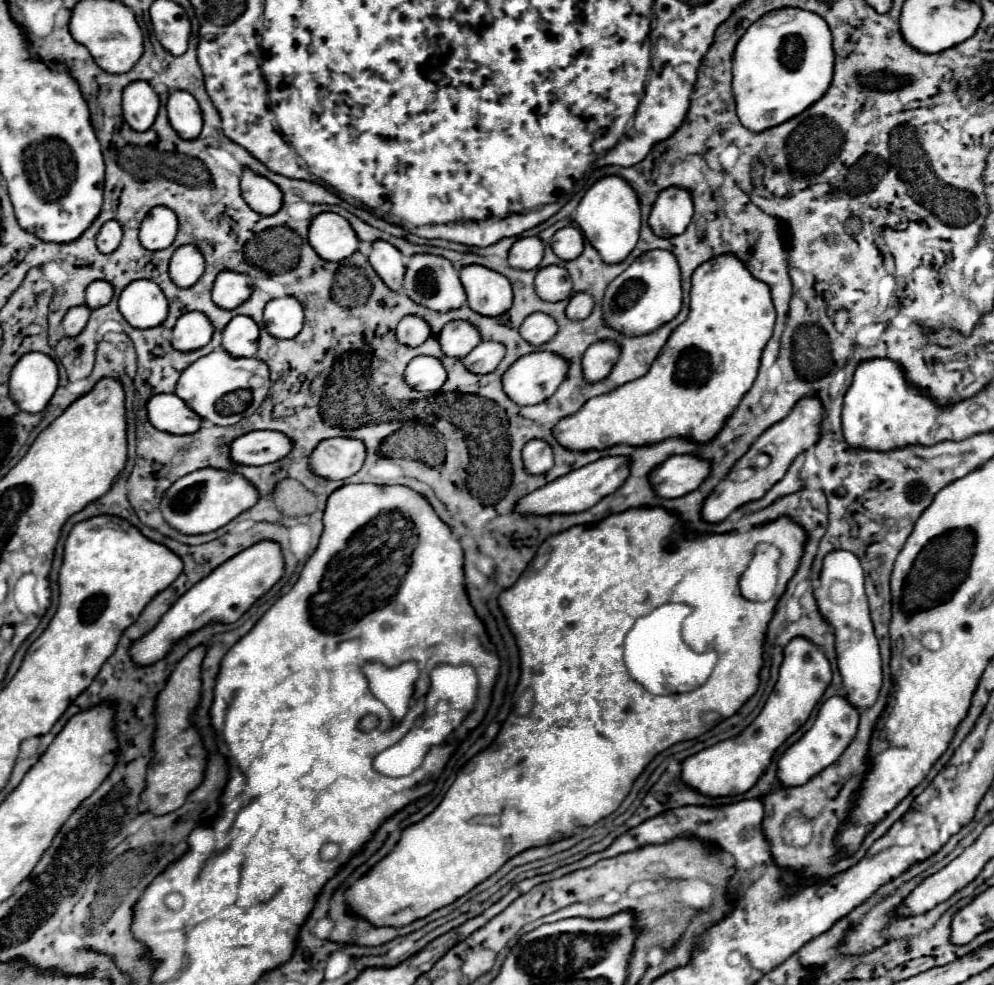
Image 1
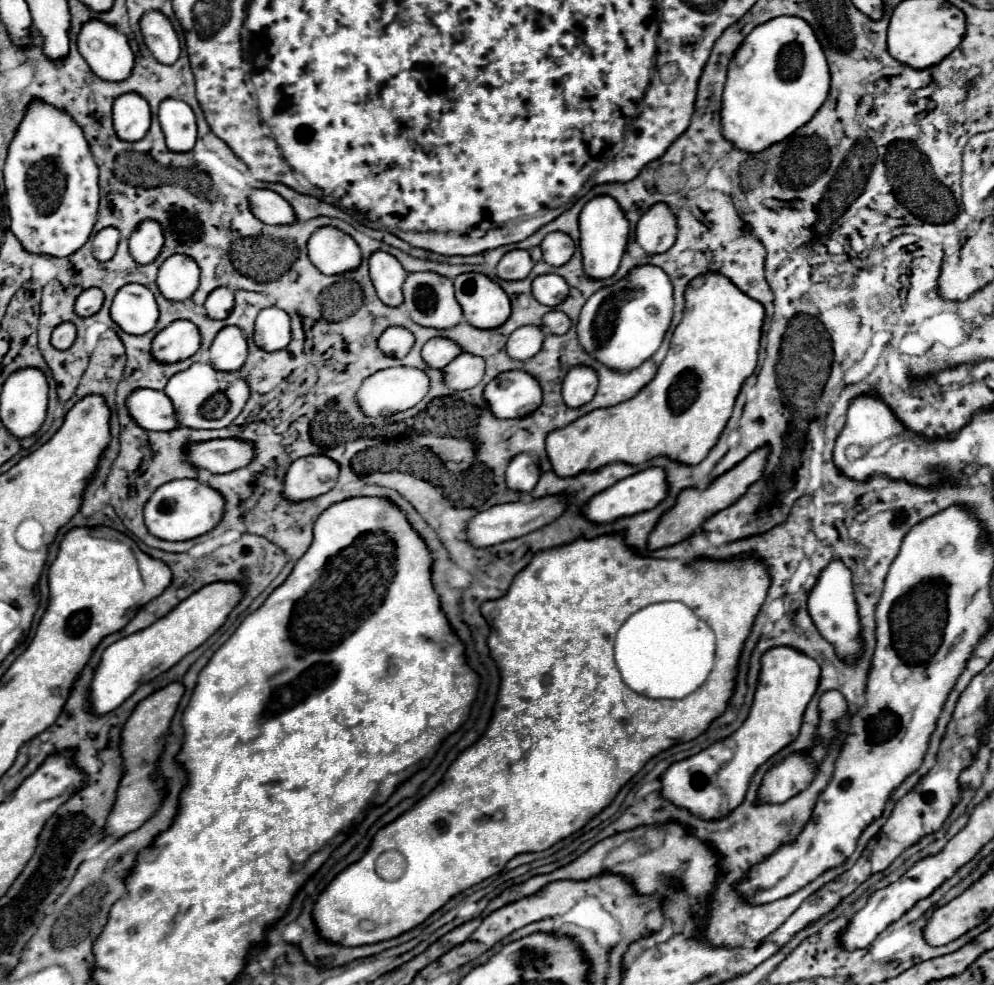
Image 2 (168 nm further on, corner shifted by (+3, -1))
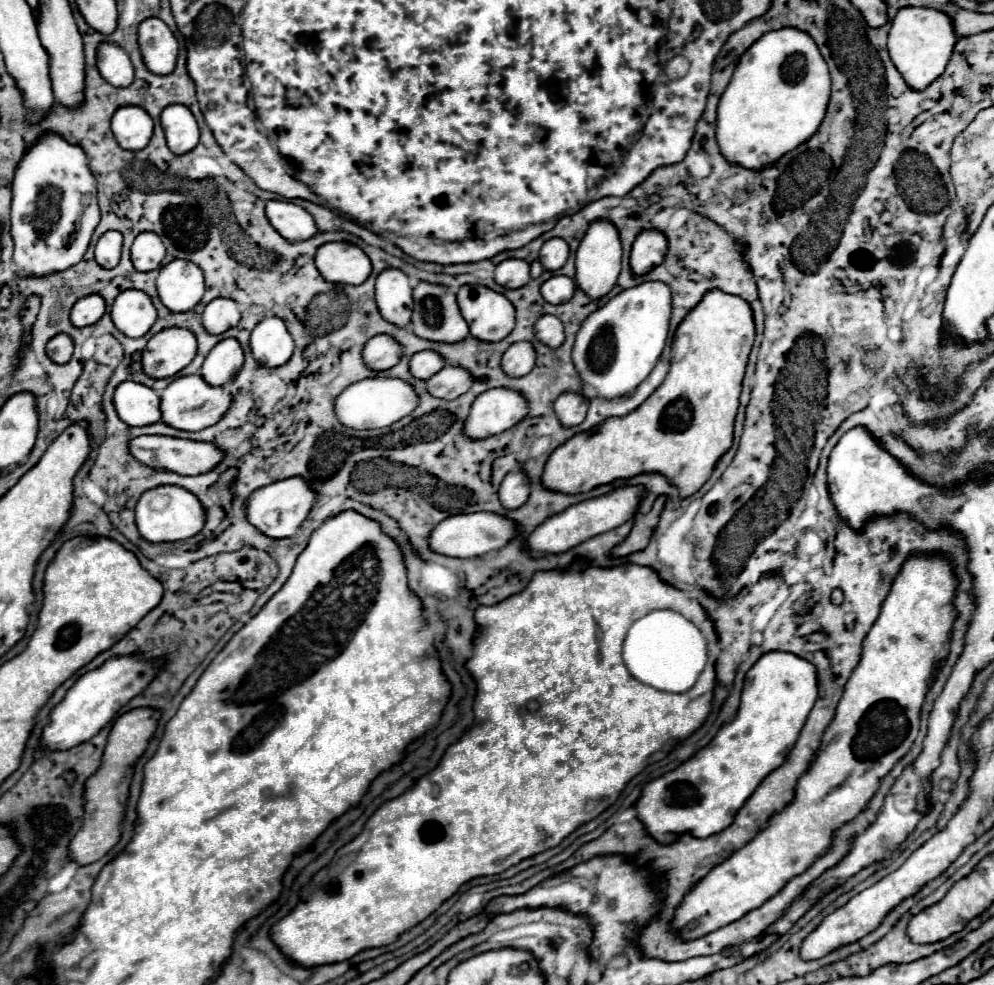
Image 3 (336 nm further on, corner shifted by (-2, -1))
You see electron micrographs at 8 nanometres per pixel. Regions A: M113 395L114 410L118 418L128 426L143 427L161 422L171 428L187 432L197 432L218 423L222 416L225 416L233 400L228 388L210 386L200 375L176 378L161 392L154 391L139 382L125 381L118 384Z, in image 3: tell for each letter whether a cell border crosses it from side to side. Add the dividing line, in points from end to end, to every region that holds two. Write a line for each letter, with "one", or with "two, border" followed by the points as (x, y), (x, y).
A: two, border (160, 392), (158, 394), (160, 421)

